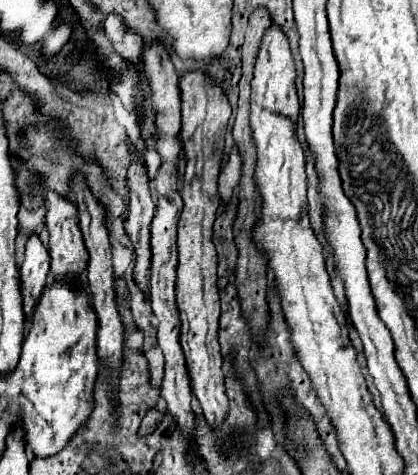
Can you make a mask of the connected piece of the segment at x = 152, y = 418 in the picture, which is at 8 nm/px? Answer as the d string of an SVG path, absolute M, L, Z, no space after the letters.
M150 409L146 415L144 415L144 419L142 419L142 425L140 425L140 435L150 435L156 427L158 427L158 423L164 419L164 415L166 415L166 411L160 411L160 409Z

